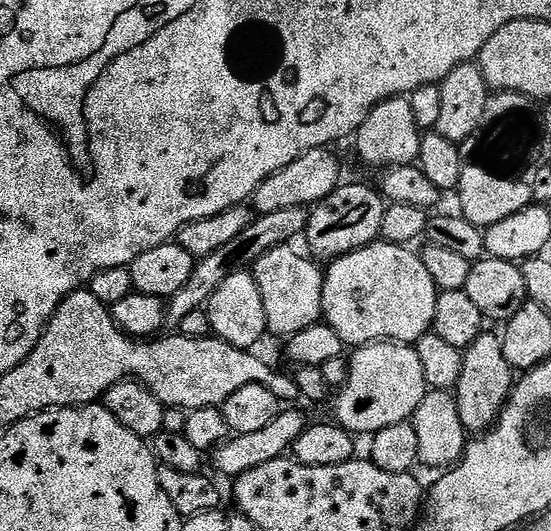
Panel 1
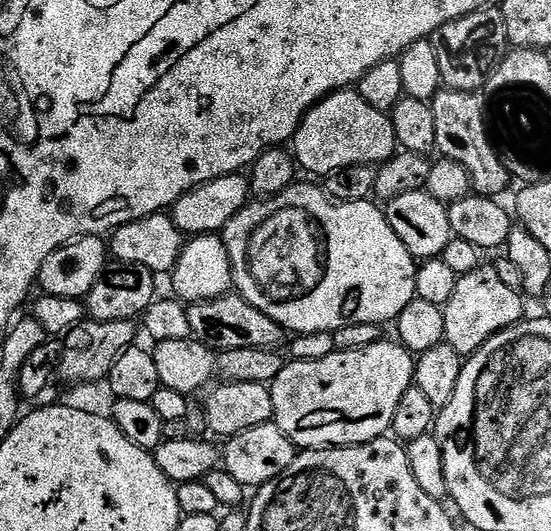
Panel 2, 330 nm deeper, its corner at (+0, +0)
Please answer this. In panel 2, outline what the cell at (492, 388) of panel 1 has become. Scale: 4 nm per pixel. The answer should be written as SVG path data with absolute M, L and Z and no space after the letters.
M481 266L470 274L459 277L454 286L454 295L444 304L444 343L454 346L461 358L467 358L478 351L494 334L519 324L525 319L525 297L519 291L511 289L498 278L493 266Z

